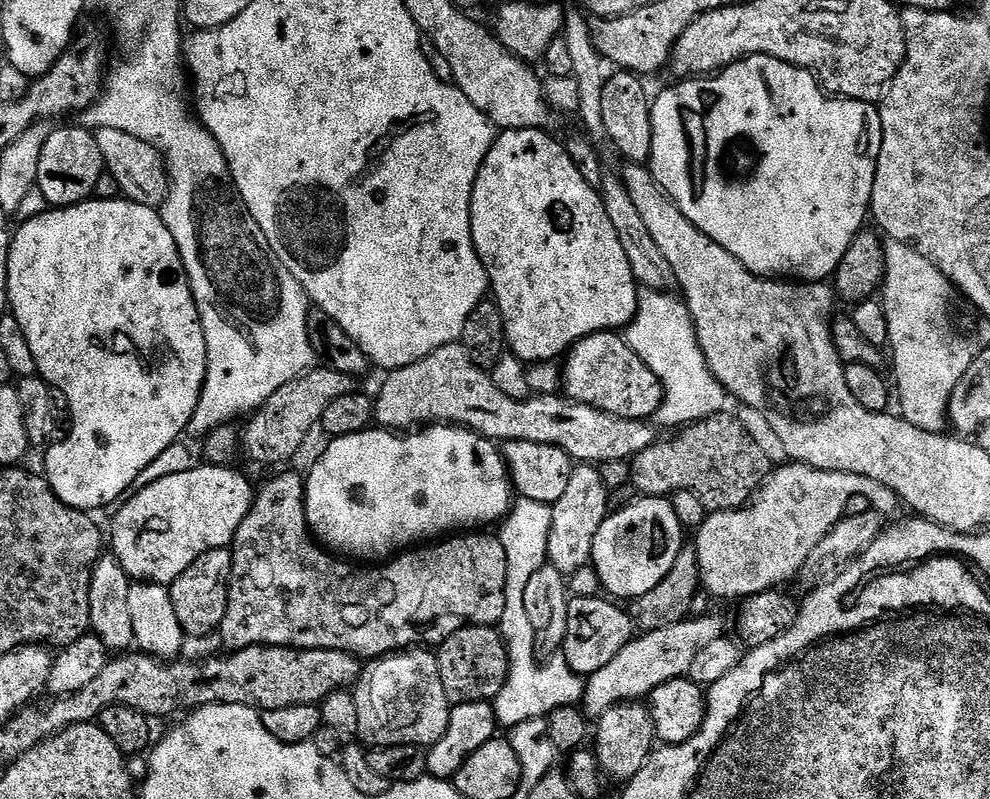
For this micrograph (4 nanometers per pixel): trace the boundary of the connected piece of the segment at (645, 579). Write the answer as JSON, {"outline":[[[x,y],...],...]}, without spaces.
{"outline":[[[640,496],[633,504],[617,512],[615,509],[604,519],[598,534],[594,534],[590,564],[598,574],[601,589],[620,602],[631,602],[650,594],[650,590],[654,590],[654,586],[658,586],[658,582],[670,574],[682,547],[680,535],[682,529],[671,499]]]}

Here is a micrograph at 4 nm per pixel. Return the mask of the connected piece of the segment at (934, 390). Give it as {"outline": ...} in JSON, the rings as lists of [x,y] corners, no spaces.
{"outline":[[[885,239],[884,283],[882,285],[882,305],[886,324],[889,327],[888,344],[892,348],[892,364],[896,367],[894,392],[900,395],[899,415],[923,432],[944,432],[949,423],[948,403],[966,370],[972,365],[974,348],[971,348],[958,333],[952,329],[953,285],[918,250],[897,240]]]}

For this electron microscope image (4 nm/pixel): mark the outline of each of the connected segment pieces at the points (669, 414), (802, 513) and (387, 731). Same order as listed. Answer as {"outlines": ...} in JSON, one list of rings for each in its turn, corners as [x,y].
{"outlines":[[[[651,290],[641,291],[639,298],[632,323],[626,329],[626,339],[634,354],[638,354],[650,370],[654,370],[658,382],[662,382],[664,387],[664,401],[656,411],[655,423],[661,429],[680,430],[699,420],[721,415],[727,409],[724,407],[730,404],[730,397],[718,378],[714,378],[702,354],[696,327],[692,325],[692,315],[683,299]]],[[[795,462],[777,467],[760,485],[760,491],[744,507],[711,513],[702,527],[695,529],[694,547],[703,591],[705,593],[708,591],[710,595],[717,596],[720,600],[739,601],[741,598],[756,596],[760,592],[776,590],[784,586],[784,583],[811,556],[813,558],[819,545],[827,538],[828,532],[843,520],[846,502],[849,502],[854,495],[866,498],[869,509],[876,511],[881,518],[896,516],[900,508],[902,509],[898,494],[890,490],[890,486],[882,486],[882,482],[874,482],[874,478],[849,472],[827,472]]],[[[420,646],[365,663],[354,685],[354,695],[358,706],[358,740],[369,749],[416,744],[427,750],[446,734],[453,710],[442,686],[437,653]]]]}

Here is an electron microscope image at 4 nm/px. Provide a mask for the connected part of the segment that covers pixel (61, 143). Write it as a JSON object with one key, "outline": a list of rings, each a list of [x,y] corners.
{"outline":[[[83,126],[76,128],[53,127],[46,146],[36,163],[36,188],[44,195],[45,205],[68,208],[72,204],[83,204],[95,193],[98,178],[104,173],[102,150],[98,150],[95,135]]]}

